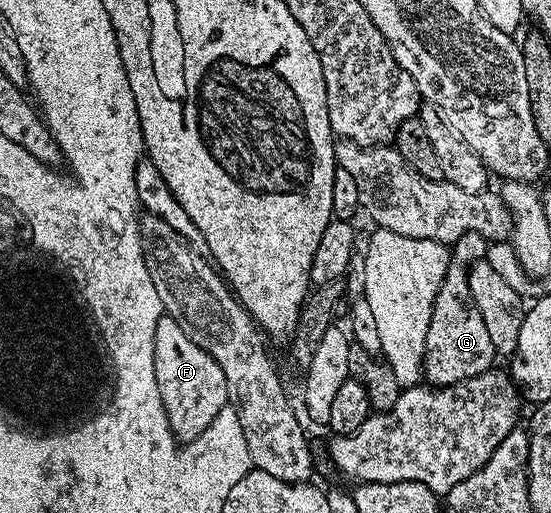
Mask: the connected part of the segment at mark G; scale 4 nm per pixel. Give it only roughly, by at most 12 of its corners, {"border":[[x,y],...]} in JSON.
{"border":[[489,240],[450,247],[426,334],[424,379],[455,386],[497,353],[467,276]]}

